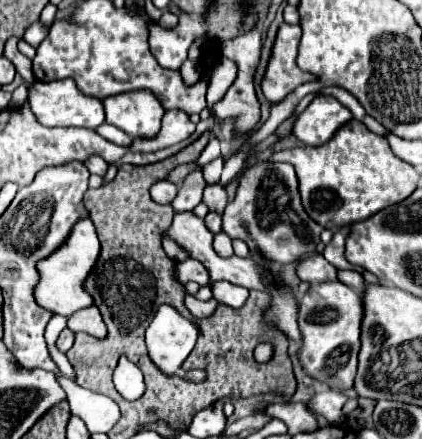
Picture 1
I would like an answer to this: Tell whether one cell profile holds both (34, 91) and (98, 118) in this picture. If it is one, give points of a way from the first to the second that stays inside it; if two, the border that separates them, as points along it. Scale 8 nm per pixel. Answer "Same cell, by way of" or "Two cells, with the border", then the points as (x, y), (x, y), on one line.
Same cell, by way of (59, 107), (73, 101)

